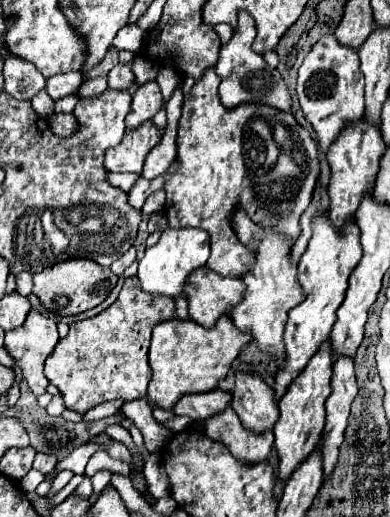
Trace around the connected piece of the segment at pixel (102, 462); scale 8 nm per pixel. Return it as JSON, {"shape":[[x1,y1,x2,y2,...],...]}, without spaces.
{"shape":[[99,449,99,451,95,451,95,453,91,455,89,465,87,465,87,469,85,469,85,475,87,475,87,477,93,477,97,471,109,470,112,473,128,476,130,473,129,466,127,465,127,472,121,472,122,469,123,465,115,465,115,461,108,456,106,451]]}

